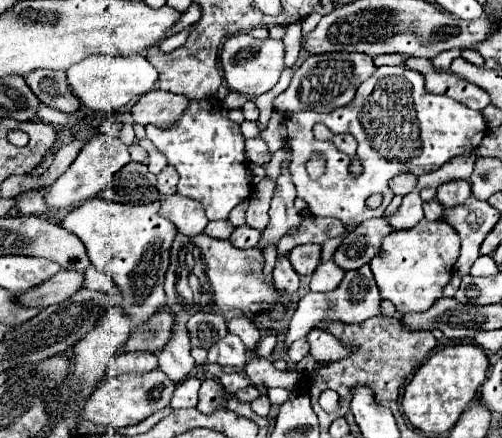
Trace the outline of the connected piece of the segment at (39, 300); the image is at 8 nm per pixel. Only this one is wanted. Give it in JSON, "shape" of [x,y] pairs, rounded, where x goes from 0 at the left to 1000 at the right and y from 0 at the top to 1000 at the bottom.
{"shape":[[[120,619],[116,628],[100,632],[92,646],[68,655],[68,664],[32,669],[32,692],[44,701],[76,701],[88,705],[108,692],[124,692],[139,674],[147,674],[163,655],[163,623],[159,619]]]}

